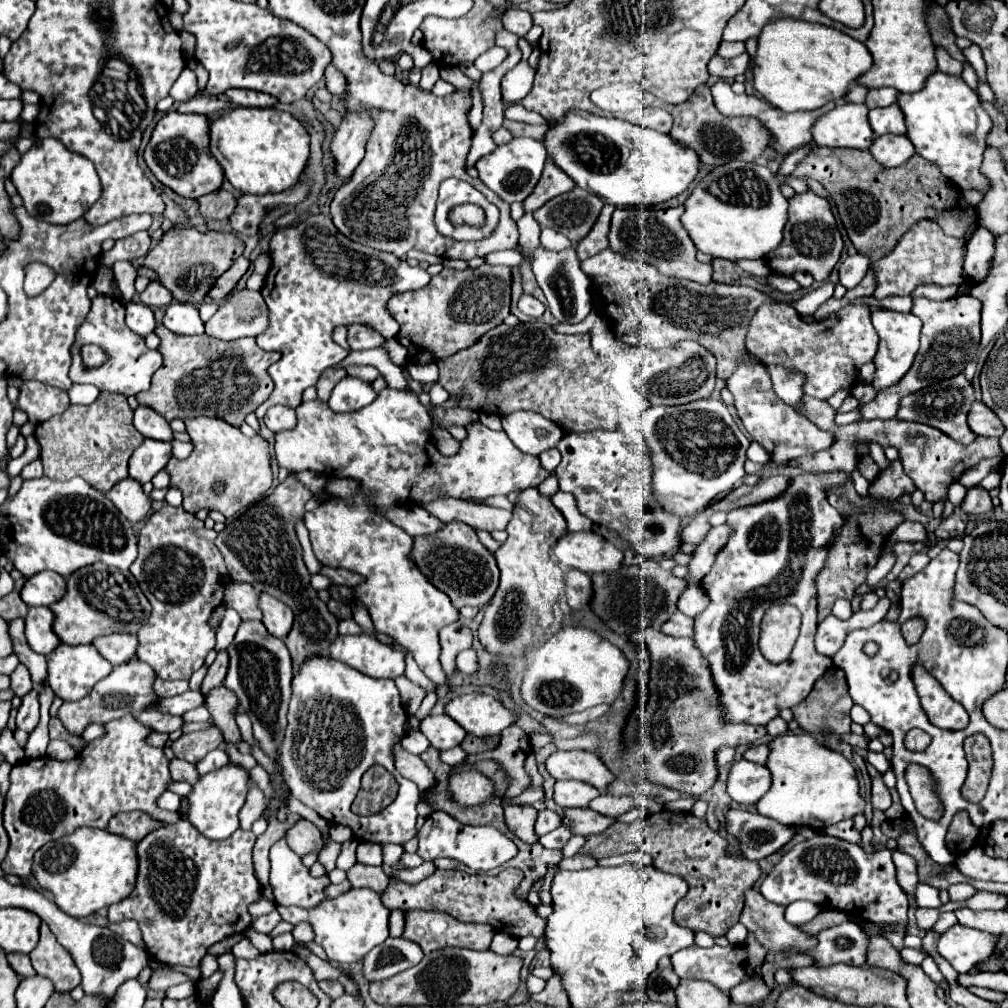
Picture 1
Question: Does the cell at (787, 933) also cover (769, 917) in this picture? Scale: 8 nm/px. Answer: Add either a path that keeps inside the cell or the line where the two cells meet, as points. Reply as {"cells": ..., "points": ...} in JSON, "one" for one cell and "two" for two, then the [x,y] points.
{"cells":"one","points":[[779,924]]}

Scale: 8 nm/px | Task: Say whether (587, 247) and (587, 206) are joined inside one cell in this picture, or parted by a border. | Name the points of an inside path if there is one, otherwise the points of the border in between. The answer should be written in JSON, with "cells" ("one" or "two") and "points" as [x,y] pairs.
{"cells":"two","points":[[575,244],[579,243],[593,229],[593,226],[595,225],[595,222],[597,221],[597,218],[599,218],[599,214],[603,209],[604,203]]}

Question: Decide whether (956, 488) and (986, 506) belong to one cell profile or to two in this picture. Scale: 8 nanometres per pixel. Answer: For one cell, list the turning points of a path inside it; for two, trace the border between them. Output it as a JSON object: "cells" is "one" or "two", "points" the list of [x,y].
{"cells":"two","points":[[958,509],[960,505],[963,503],[963,500],[967,495],[968,489]]}

